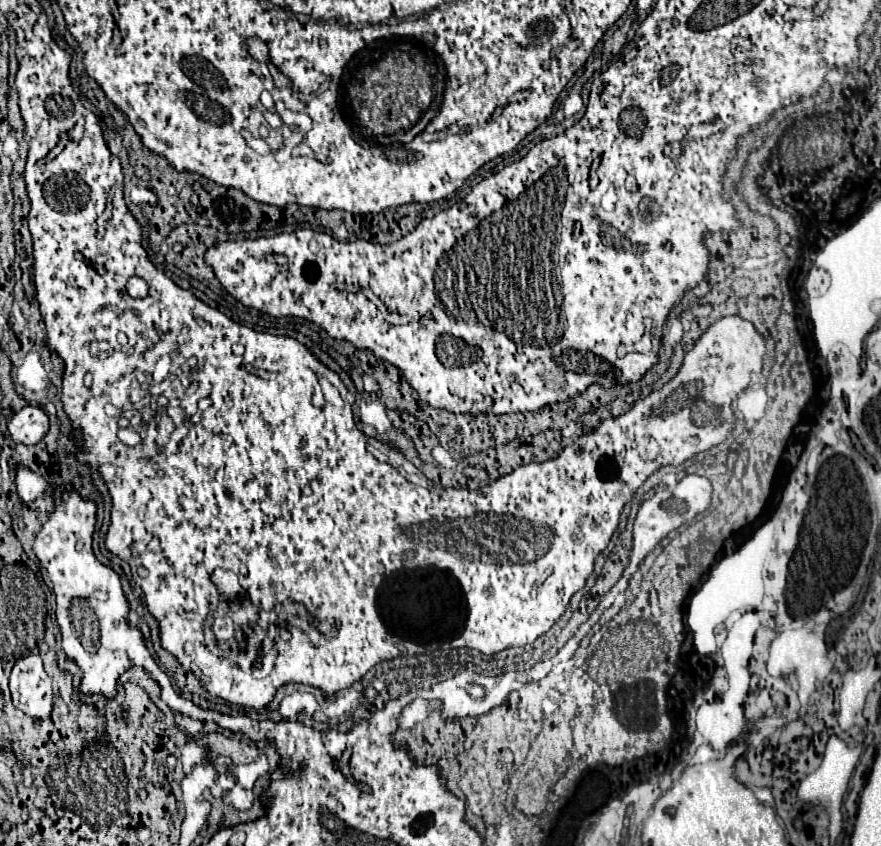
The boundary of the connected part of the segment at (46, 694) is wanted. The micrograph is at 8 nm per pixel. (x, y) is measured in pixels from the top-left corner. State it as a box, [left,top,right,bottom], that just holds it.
[9,656,51,718]

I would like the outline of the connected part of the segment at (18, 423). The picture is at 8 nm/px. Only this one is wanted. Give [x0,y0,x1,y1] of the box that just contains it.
[9,406,49,444]

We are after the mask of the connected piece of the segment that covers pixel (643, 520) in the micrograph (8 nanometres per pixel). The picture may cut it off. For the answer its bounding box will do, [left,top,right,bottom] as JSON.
[611,476,711,592]

